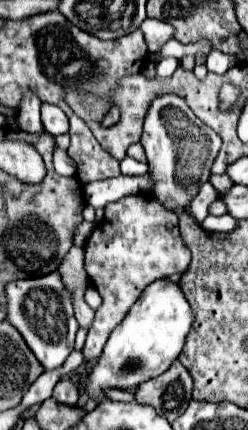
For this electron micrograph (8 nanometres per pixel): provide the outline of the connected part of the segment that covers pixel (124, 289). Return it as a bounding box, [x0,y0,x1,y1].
[83,195,191,361]

